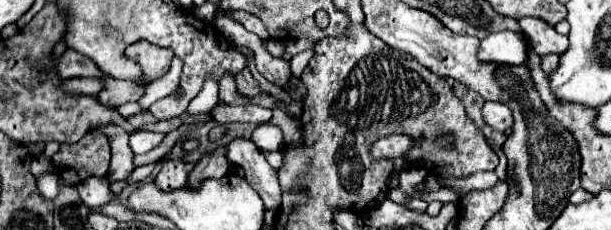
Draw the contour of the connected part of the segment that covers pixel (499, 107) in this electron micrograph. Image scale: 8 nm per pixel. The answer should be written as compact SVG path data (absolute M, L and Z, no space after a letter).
M485 101L481 107L481 115L489 127L495 131L505 131L513 125L513 117L507 105L497 103L497 101Z

